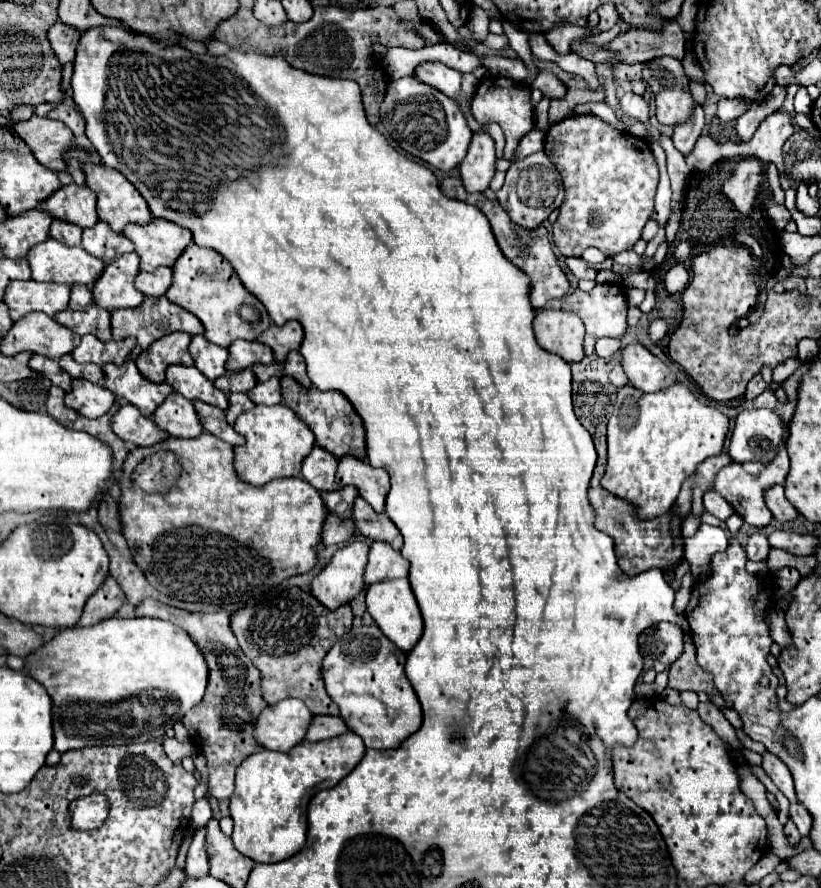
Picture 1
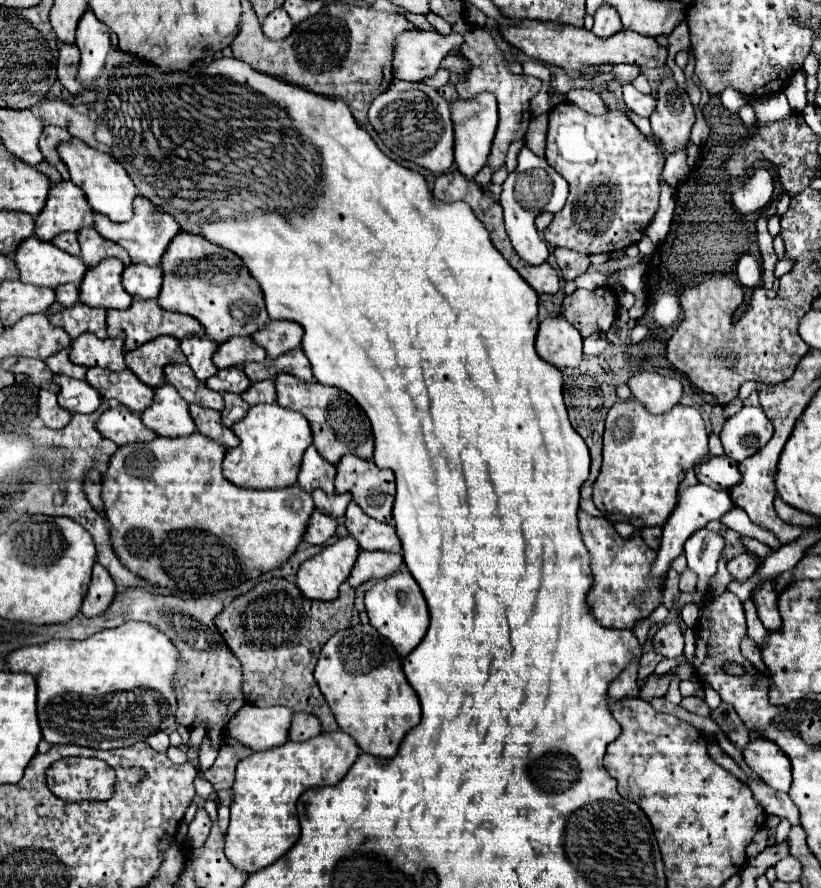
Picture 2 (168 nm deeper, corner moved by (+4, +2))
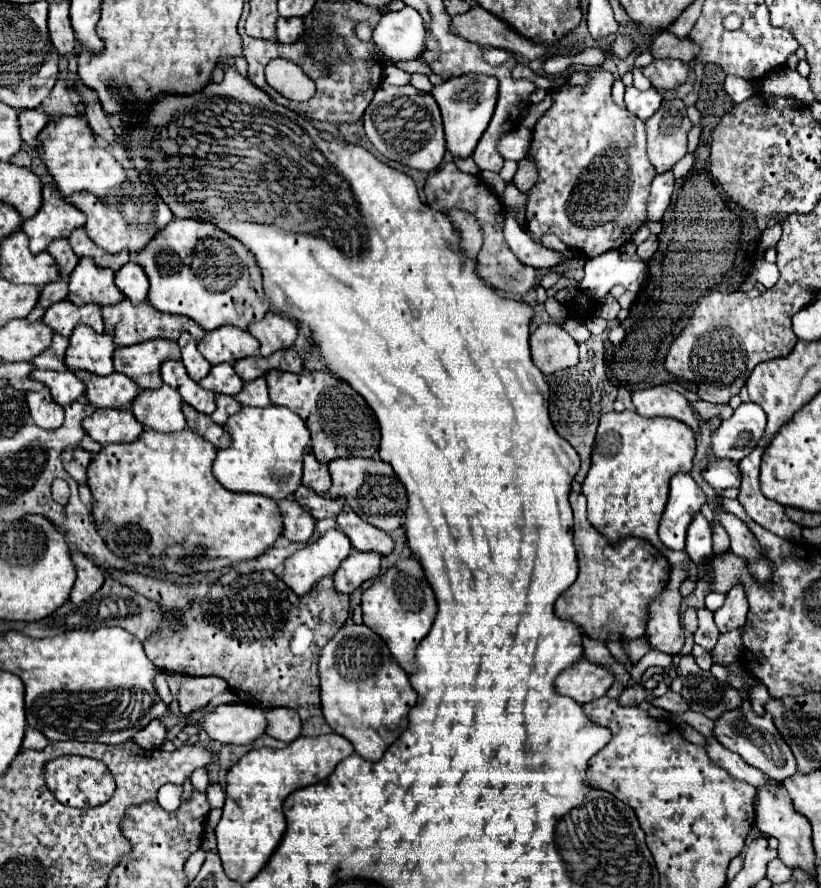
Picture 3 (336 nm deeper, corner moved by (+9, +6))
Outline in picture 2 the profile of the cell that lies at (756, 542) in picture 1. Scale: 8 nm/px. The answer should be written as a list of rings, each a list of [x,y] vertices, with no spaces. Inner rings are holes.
[[[743,552],[737,558],[733,558],[731,562],[727,562],[727,570],[733,576],[733,582],[743,582],[747,580],[747,576],[751,576],[757,568],[757,556],[751,552]]]

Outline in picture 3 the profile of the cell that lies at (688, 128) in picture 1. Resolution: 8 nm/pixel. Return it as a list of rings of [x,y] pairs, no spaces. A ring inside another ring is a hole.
[[[672,170],[654,176],[654,180],[652,180],[652,194],[648,198],[648,220],[662,220],[662,214],[664,214],[664,210],[670,204],[672,188],[674,188],[674,174],[672,174]]]

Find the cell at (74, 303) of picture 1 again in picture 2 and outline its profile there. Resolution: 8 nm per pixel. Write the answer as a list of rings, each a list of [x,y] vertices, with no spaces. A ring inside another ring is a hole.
[[[63,284],[63,286],[55,288],[55,294],[57,294],[55,300],[61,306],[65,306],[65,308],[69,308],[69,306],[73,306],[73,304],[79,302],[79,290],[77,290],[75,284]]]

